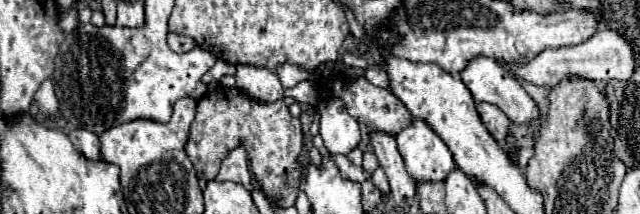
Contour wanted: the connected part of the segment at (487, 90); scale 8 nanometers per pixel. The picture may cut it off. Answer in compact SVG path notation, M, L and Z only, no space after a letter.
M477 57L473 59L463 71L461 71L463 83L469 87L475 101L487 101L497 105L513 123L517 125L531 125L539 119L539 107L537 103L527 95L527 91L521 87L521 83L509 75L495 59L489 57Z

